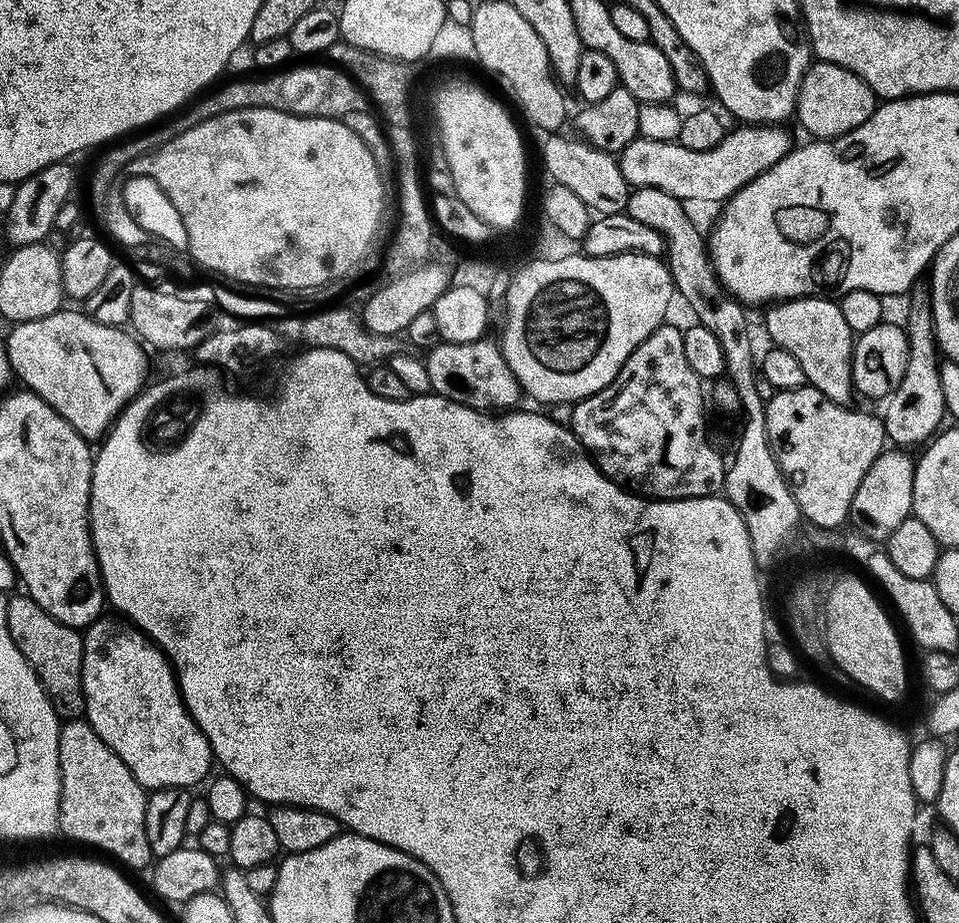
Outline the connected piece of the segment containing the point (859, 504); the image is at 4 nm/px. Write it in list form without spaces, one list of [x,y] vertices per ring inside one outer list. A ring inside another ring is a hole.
[[[885,450],[878,462],[874,462],[870,474],[866,474],[854,498],[851,523],[869,524],[872,529],[867,529],[866,535],[873,542],[887,541],[891,532],[898,530],[898,526],[902,526],[902,522],[906,522],[913,515],[912,499],[917,461],[911,460],[908,455],[904,450]]]

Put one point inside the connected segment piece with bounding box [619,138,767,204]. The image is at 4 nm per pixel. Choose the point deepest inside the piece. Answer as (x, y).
(671, 168)

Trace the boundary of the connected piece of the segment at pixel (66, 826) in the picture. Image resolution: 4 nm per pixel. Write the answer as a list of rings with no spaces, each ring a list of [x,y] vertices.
[[[83,719],[65,723],[60,729],[60,778],[61,833],[88,848],[105,852],[100,853],[105,857],[113,856],[108,858],[125,869],[144,868],[154,860],[146,836],[149,793]]]

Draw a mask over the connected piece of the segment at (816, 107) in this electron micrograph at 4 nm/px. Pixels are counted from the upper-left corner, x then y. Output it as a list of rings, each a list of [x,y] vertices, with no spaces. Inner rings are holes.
[[[816,62],[804,73],[796,101],[796,116],[801,126],[809,132],[809,137],[817,141],[834,140],[870,122],[877,115],[876,105],[878,99],[875,92],[862,78],[842,66]]]

